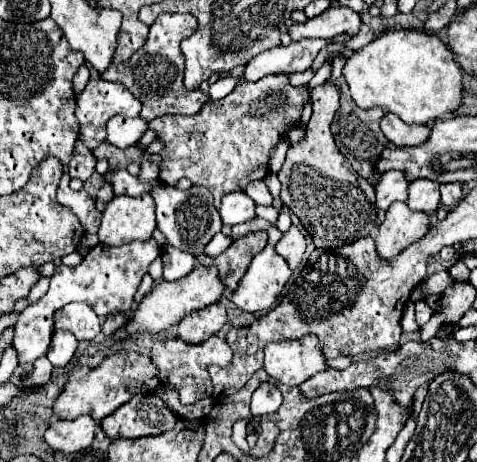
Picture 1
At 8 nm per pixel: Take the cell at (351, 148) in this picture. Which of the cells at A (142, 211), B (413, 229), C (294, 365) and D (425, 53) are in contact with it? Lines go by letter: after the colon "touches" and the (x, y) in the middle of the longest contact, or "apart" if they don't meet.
A: apart
B: apart
C: apart
D: touches (352, 96)

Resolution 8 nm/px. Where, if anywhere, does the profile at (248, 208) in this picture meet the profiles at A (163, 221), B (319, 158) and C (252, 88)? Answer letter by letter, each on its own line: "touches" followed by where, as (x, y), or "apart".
A: touches (220, 216)
B: apart
C: touches (228, 193)

